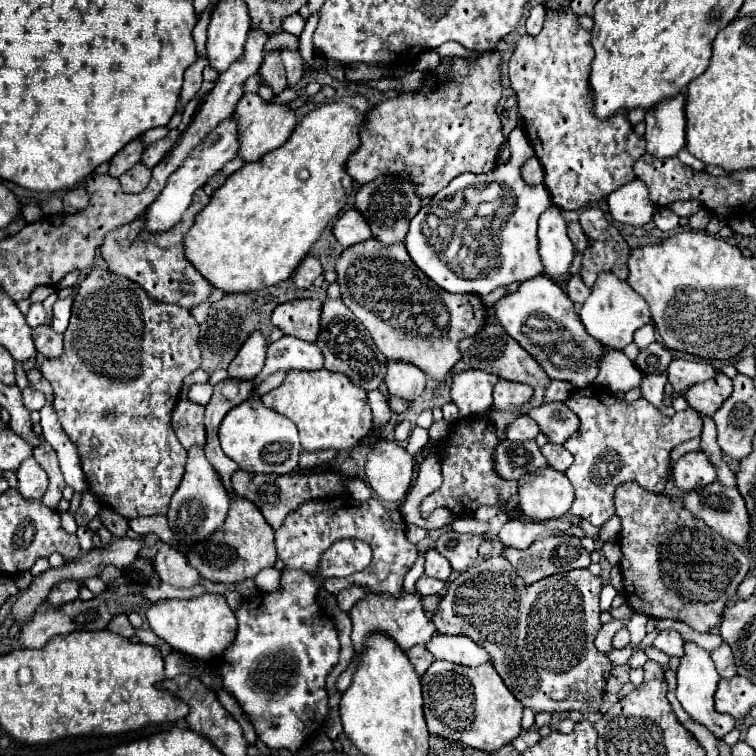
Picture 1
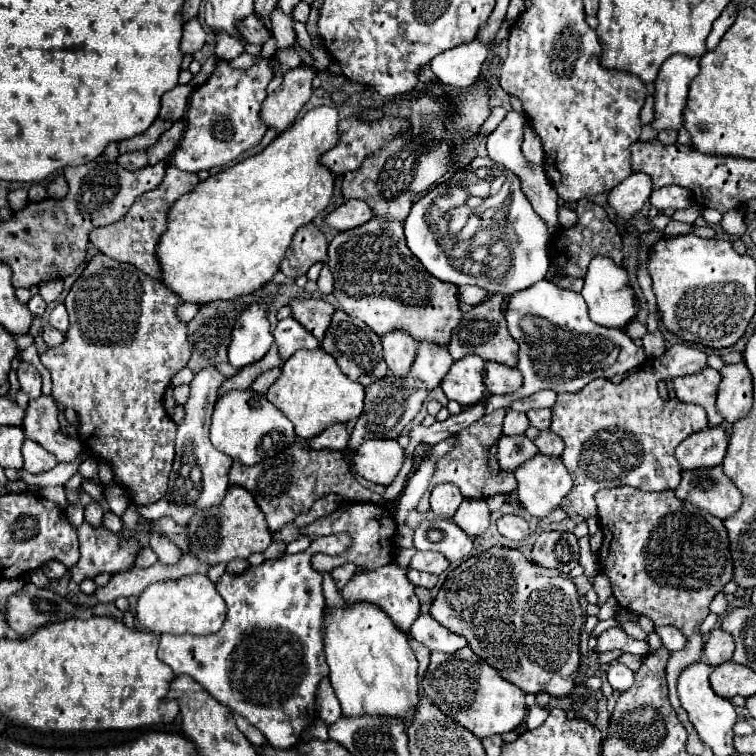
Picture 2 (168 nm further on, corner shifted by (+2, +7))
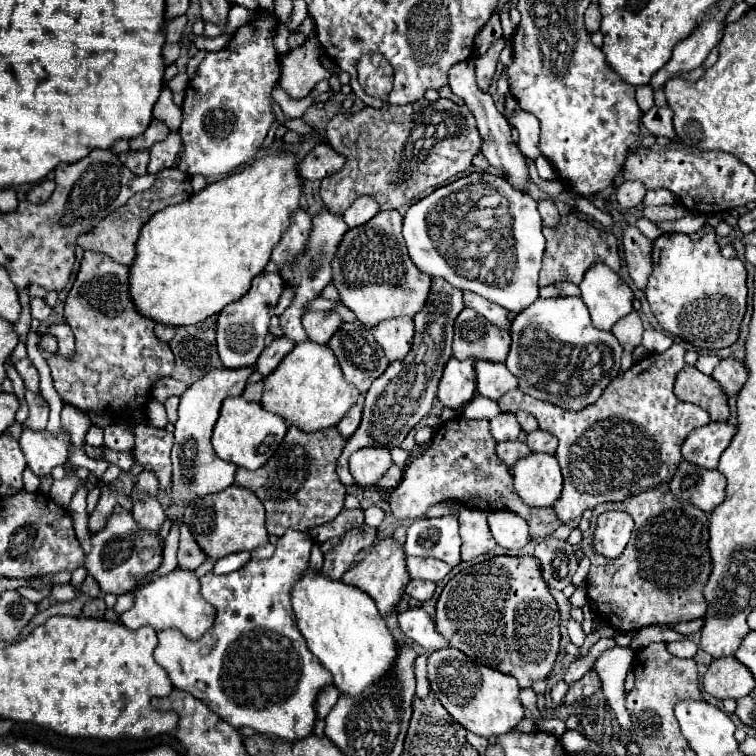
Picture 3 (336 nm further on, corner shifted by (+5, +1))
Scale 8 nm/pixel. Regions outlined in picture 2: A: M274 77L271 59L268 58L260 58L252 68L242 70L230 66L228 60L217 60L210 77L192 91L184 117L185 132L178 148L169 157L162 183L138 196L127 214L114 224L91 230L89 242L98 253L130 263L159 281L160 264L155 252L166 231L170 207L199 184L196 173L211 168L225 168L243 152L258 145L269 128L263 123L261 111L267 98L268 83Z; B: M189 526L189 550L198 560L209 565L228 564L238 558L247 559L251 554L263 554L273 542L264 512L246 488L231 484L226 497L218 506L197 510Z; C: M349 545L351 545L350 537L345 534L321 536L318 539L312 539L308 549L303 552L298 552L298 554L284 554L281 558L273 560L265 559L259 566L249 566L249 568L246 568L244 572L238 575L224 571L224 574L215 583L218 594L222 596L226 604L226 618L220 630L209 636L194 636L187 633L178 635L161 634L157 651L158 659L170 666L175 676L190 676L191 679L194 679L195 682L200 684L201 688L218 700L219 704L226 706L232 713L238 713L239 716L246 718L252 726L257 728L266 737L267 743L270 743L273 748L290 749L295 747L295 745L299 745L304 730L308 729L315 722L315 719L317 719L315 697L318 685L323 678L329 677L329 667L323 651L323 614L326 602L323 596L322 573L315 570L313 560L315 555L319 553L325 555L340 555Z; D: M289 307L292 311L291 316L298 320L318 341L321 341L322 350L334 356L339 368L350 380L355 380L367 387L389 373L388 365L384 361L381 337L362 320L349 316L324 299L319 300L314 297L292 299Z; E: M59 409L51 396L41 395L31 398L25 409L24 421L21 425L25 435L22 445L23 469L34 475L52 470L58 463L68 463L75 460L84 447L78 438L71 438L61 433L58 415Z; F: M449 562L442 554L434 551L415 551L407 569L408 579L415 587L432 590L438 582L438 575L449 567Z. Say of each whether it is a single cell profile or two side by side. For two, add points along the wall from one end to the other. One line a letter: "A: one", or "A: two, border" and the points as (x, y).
A: two, border (168, 163), (184, 171), (195, 173)
B: one
C: one
D: two, border (337, 307), (328, 324), (321, 341)
E: two, border (25, 437), (40, 443), (53, 454), (58, 462)
F: two, border (409, 568), (412, 567), (419, 571), (428, 571), (437, 575)

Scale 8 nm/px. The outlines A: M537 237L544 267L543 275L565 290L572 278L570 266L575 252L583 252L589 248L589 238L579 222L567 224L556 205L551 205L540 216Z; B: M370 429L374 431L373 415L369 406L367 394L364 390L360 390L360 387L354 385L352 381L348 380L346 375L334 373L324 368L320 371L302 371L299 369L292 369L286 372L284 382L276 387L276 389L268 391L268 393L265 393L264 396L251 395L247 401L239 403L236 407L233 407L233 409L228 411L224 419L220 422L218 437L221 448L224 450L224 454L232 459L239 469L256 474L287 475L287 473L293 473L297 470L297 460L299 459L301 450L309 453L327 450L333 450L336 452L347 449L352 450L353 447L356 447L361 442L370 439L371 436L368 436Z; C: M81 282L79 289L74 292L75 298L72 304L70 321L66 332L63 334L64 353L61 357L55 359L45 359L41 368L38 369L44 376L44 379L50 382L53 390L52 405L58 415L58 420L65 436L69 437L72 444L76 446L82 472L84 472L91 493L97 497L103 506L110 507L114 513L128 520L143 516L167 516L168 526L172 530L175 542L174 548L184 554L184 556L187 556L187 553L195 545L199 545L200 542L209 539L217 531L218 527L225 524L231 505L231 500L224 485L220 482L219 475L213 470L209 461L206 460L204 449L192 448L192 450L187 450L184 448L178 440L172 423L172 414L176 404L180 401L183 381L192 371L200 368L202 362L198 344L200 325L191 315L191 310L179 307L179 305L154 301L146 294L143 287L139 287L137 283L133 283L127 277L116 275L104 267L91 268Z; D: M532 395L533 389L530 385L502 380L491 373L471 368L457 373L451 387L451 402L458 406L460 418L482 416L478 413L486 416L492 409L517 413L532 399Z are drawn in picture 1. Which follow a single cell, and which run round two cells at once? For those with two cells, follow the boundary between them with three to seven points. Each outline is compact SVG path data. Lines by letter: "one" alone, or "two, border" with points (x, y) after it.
A: two, border (567, 224), (566, 233), (575, 251)
B: two, border (261, 396), (260, 400), (266, 406), (287, 416), (294, 423), (298, 431), (301, 449)
C: two, border (188, 450), (185, 471), (177, 488), (171, 495), (167, 515)
D: two, border (499, 379), (492, 387), (492, 408)

